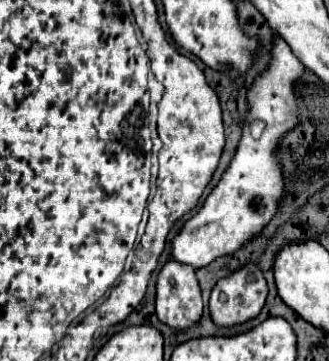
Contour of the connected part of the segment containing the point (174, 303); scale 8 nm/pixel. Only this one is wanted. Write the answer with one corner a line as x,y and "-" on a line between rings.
173,257
157,277
157,319
171,329
185,331
201,321
203,301
195,271
179,265

